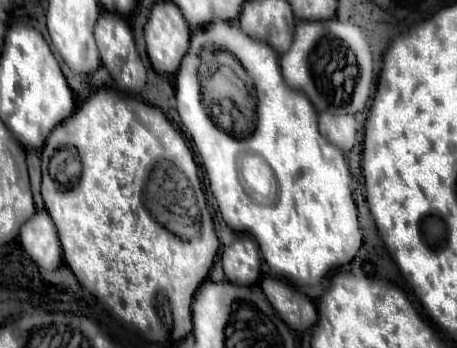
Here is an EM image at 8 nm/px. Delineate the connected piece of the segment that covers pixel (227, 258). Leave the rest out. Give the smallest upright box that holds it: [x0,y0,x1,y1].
[222,235,260,285]

